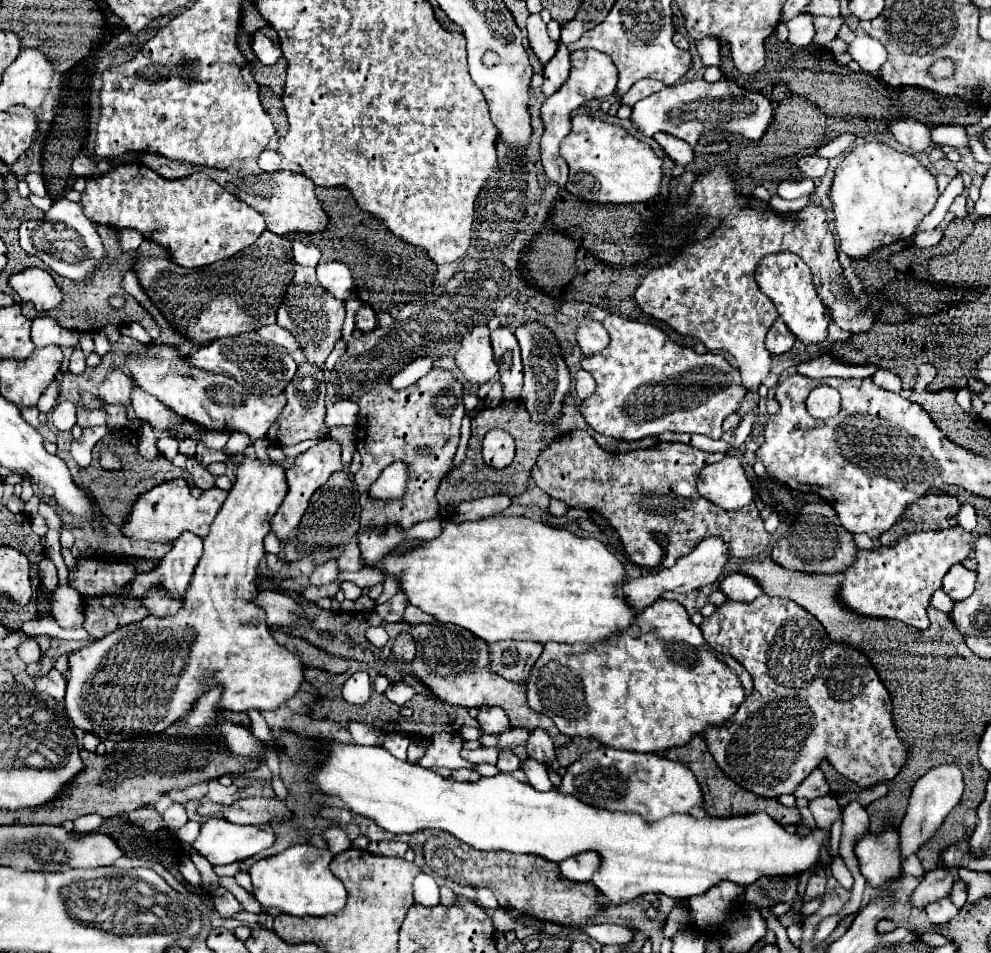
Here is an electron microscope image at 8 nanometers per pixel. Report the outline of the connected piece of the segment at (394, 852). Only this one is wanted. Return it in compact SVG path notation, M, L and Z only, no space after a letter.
M371 841L367 851L373 855L387 855L387 857L403 857L407 851L407 843L403 841Z

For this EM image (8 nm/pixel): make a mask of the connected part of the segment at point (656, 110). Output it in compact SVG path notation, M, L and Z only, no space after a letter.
M695 79L667 85L661 91L637 101L631 113L631 123L641 135L653 137L659 131L669 133L687 141L695 153L707 153L707 147L699 143L699 137L705 133L737 133L757 141L771 125L771 119L773 107L767 97L761 93L745 91L729 79L721 79L717 83Z

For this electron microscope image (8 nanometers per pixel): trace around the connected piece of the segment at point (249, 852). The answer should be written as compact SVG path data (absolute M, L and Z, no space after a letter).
M211 817L205 823L201 823L201 831L197 839L193 843L183 845L183 855L189 855L191 851L195 851L201 857L205 857L211 865L227 865L227 863L249 859L259 851L269 849L273 843L275 843L275 835L271 825L237 825L227 819Z

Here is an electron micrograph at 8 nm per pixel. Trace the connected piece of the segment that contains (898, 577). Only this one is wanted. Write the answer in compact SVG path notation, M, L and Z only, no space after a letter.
M959 525L941 531L917 531L899 537L893 545L859 549L851 567L845 569L843 585L857 585L857 597L871 597L871 613L879 619L899 619L915 629L927 629L927 607L945 573L973 549L973 535Z

